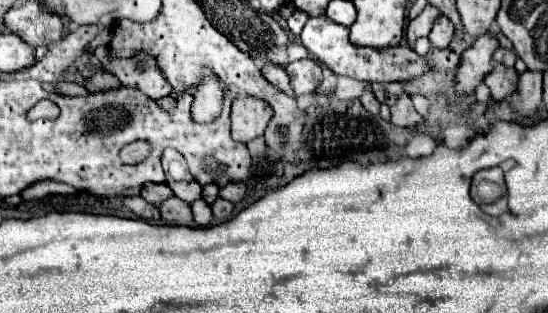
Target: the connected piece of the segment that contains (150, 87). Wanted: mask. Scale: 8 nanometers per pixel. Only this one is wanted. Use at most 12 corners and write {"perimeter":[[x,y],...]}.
{"perimeter":[[109,48],[95,54],[123,86],[153,100],[173,92],[157,58],[135,52],[111,58]]}

